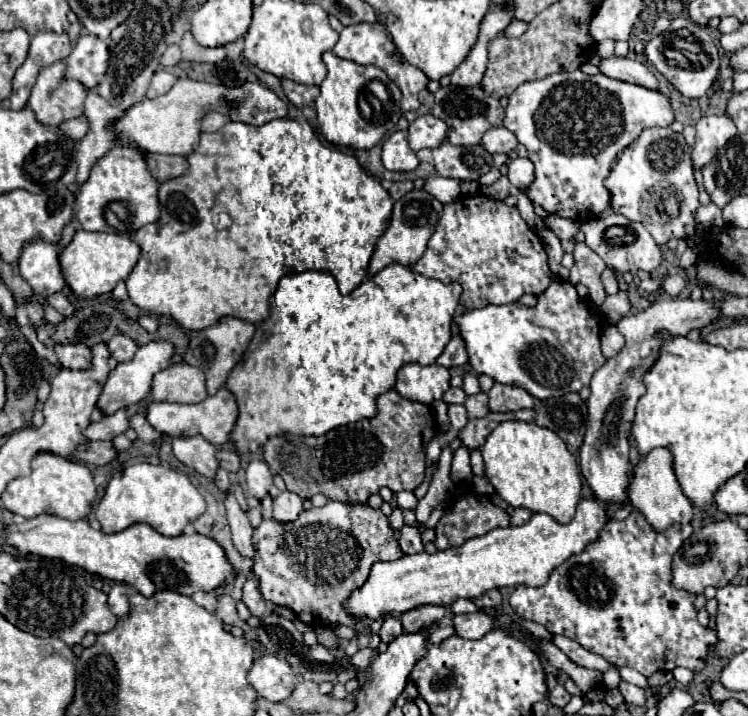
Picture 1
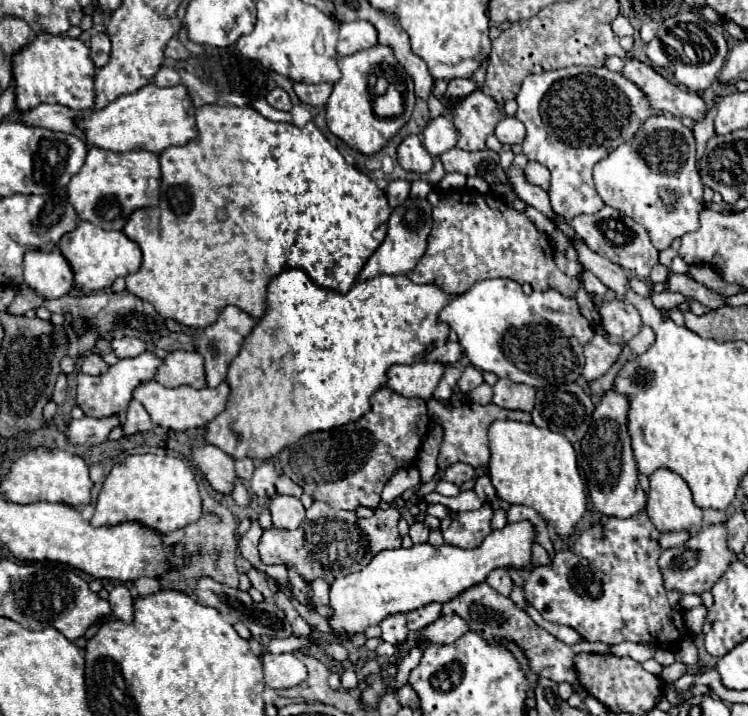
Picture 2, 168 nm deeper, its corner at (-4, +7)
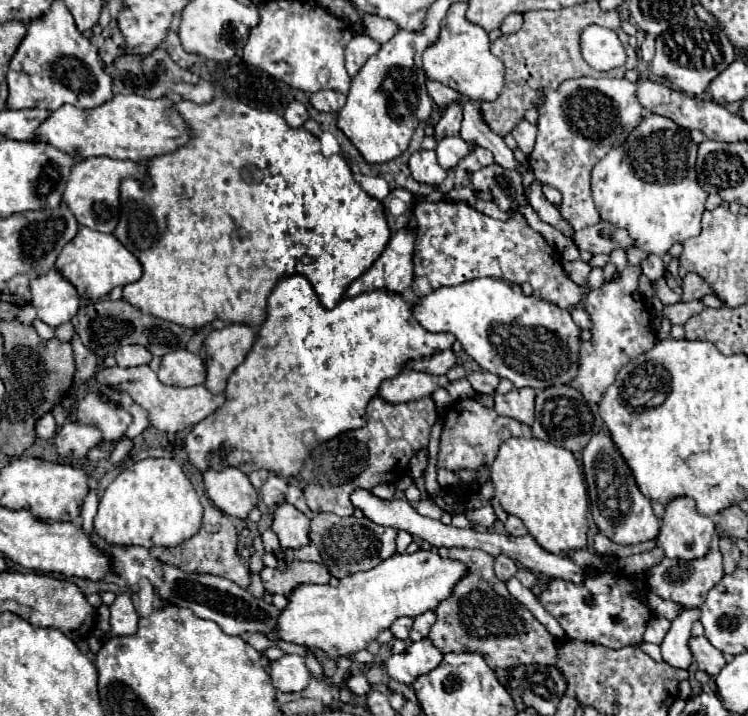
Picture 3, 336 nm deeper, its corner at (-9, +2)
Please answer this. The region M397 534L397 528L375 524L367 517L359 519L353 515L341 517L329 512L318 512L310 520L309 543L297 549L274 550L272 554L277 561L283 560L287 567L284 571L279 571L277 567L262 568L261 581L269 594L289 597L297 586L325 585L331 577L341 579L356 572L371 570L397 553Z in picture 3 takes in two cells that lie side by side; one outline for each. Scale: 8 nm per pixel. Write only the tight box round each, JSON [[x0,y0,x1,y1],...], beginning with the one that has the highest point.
[[272,512,398,579],[260,561,332,597]]

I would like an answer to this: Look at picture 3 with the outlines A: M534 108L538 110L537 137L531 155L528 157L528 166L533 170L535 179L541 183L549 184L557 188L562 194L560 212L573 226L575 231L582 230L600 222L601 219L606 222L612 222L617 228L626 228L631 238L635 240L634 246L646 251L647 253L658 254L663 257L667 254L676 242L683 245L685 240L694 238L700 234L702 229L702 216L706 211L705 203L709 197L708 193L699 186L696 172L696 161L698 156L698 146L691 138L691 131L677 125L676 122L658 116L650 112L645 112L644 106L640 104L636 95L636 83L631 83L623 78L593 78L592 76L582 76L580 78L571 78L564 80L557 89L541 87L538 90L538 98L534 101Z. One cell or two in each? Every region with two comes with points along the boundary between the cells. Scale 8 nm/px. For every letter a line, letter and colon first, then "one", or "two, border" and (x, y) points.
A: two, border (645, 112), (639, 124), (624, 141), (613, 147), (590, 172), (592, 199), (601, 218)

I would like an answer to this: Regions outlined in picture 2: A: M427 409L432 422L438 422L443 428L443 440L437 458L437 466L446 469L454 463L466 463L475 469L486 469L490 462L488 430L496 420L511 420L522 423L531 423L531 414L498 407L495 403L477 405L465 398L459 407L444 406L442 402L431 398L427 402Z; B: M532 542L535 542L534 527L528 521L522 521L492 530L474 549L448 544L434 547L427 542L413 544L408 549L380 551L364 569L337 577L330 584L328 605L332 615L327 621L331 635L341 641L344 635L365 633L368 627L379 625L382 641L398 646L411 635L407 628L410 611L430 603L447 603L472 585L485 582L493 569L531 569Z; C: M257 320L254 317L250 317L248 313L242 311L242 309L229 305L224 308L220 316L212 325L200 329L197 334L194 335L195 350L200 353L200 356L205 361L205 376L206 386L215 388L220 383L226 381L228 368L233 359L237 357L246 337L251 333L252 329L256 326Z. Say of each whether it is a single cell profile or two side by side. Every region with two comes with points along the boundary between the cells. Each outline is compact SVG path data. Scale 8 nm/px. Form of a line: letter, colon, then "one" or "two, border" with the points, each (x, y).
A: one
B: two, border (406, 614), (404, 612), (389, 614), (379, 624)
C: one

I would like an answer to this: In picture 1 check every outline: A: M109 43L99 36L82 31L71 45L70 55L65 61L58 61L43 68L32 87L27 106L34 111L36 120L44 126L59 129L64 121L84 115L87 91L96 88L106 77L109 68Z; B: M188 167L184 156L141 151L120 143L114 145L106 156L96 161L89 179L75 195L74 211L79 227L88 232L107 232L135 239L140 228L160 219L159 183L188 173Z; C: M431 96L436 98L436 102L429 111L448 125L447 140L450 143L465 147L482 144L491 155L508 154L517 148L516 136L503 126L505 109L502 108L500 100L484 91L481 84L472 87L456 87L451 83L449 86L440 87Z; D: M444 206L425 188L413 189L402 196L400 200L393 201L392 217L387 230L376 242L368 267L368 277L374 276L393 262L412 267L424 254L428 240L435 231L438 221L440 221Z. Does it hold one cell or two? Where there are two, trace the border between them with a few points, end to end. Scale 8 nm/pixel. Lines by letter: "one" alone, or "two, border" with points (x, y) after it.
A: two, border (64, 61), (62, 74), (68, 79), (77, 80), (87, 90)
B: two, border (132, 149), (142, 157), (149, 173), (158, 183)
C: two, border (502, 125), (488, 129), (481, 137), (481, 143)
D: one

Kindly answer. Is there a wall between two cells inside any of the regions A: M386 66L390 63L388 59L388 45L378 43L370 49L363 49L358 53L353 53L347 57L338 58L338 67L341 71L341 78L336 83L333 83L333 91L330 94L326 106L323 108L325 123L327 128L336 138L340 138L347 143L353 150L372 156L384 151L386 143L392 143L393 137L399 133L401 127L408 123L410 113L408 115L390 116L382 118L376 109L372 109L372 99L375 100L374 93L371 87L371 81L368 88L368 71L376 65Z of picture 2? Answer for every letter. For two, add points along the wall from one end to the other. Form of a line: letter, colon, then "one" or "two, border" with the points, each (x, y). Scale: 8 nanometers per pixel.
A: one

